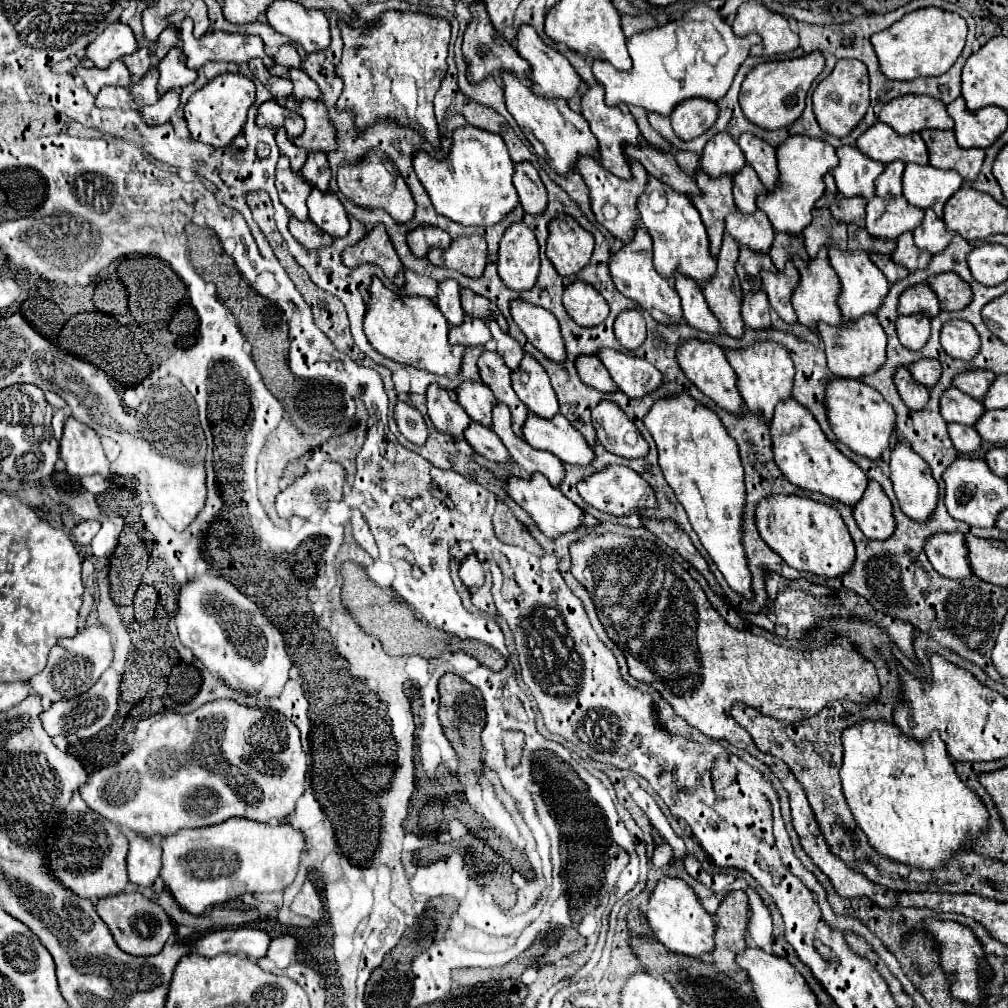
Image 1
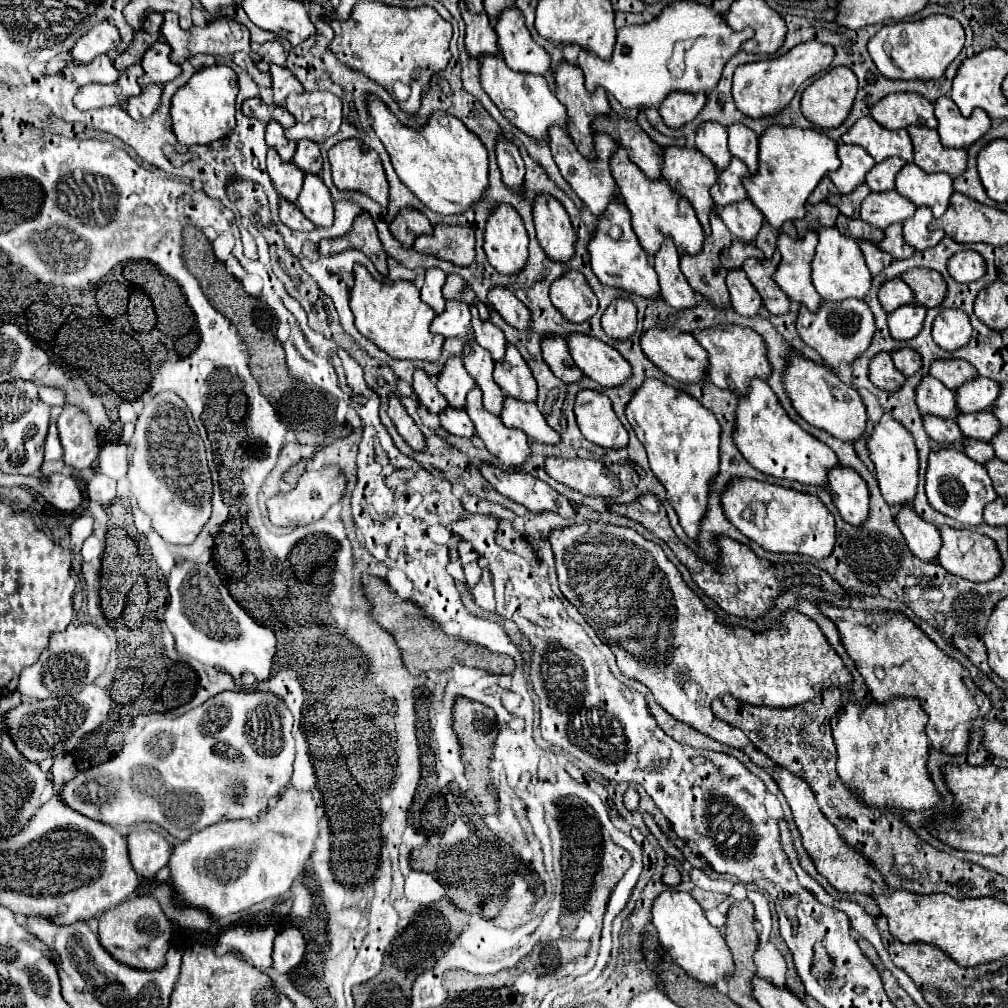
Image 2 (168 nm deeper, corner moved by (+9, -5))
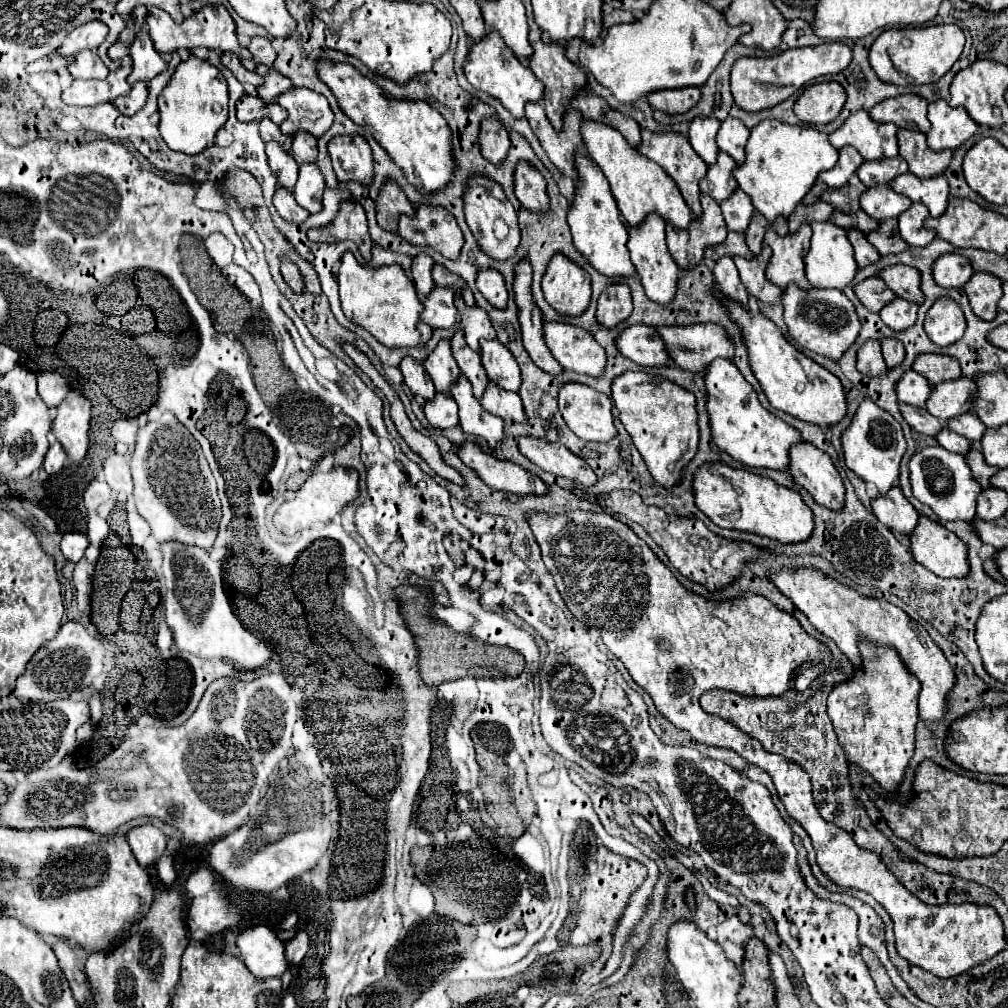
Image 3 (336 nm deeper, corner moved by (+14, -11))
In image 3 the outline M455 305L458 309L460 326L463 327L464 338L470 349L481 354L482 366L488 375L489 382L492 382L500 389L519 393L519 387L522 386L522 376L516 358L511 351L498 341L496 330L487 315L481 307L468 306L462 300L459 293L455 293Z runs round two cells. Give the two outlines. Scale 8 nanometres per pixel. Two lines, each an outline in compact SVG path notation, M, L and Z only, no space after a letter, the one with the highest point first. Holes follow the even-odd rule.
M455 293L455 305L467 345L476 353L481 354L481 346L479 346L481 340L497 338L496 330L492 326L487 312L481 307L466 305L459 293Z
M498 338L492 340L481 340L482 366L492 382L500 389L519 393L522 386L522 376L516 358L511 351L502 345Z

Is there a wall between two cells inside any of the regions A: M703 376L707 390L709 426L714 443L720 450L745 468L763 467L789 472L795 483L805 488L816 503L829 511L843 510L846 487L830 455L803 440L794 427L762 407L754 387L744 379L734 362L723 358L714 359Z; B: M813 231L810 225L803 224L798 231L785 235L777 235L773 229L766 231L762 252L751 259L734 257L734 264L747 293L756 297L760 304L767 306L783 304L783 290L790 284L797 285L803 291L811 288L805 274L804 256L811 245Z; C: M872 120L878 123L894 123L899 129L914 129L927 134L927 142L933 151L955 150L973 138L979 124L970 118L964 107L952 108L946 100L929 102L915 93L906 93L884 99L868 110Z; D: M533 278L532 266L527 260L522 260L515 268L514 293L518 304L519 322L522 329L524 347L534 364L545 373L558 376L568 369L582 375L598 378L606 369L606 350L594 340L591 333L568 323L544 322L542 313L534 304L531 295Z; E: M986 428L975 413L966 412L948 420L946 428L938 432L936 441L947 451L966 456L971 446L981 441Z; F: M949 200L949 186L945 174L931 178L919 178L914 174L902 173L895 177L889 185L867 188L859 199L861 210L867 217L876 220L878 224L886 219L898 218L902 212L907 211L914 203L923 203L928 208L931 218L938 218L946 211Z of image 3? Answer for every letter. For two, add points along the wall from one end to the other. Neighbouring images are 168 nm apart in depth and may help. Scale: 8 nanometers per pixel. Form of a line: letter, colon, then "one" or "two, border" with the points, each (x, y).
A: two, border (803, 442), (794, 444), (789, 449), (789, 471)
B: two, border (763, 243), (771, 251), (764, 269), (764, 275), (782, 290)
C: two, border (929, 102), (927, 104), (926, 116), (930, 123), (930, 128), (927, 133)
D: two, border (544, 322), (542, 324), (542, 338), (553, 358), (564, 368)
E: two, border (946, 428), (967, 438), (973, 444)
F: two, border (889, 185), (893, 190), (903, 194), (912, 204)

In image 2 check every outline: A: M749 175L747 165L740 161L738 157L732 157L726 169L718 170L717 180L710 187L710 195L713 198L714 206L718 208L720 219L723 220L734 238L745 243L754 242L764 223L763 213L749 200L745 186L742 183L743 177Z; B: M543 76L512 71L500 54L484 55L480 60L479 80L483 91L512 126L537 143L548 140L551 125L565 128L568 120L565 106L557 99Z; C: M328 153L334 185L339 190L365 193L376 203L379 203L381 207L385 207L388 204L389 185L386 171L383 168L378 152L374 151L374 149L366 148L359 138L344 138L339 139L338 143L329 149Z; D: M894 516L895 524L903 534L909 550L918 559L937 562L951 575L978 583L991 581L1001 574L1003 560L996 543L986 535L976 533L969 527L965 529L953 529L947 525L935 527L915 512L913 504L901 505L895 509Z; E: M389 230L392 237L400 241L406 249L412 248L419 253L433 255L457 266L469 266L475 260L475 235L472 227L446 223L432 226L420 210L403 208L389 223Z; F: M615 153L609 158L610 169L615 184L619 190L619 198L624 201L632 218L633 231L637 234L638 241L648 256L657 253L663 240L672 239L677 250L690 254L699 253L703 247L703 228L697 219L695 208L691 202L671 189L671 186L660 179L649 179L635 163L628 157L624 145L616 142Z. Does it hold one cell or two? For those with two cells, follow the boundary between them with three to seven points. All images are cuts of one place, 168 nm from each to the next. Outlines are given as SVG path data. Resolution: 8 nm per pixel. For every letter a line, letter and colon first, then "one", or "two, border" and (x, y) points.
A: two, border (747, 198), (734, 200), (718, 208)
B: one
C: one
D: two, border (938, 527), (941, 543), (935, 553), (936, 561)
E: two, border (433, 226), (430, 232), (420, 234), (413, 241), (412, 247)
F: one

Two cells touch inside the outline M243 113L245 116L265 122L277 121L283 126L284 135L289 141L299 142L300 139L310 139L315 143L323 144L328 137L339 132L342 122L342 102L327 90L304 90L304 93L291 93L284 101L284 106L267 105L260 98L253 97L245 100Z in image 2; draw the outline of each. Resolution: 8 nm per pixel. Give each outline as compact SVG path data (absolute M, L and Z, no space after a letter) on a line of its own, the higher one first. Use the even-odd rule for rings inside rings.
M304 90L291 93L284 101L284 107L295 117L295 125L284 129L289 141L310 139L323 144L328 137L339 132L342 122L342 102L327 90Z
M257 97L245 100L242 105L243 113L247 117L258 119L266 124L268 121L275 120L283 126L283 130L295 125L295 117L284 106L267 105L267 103Z

